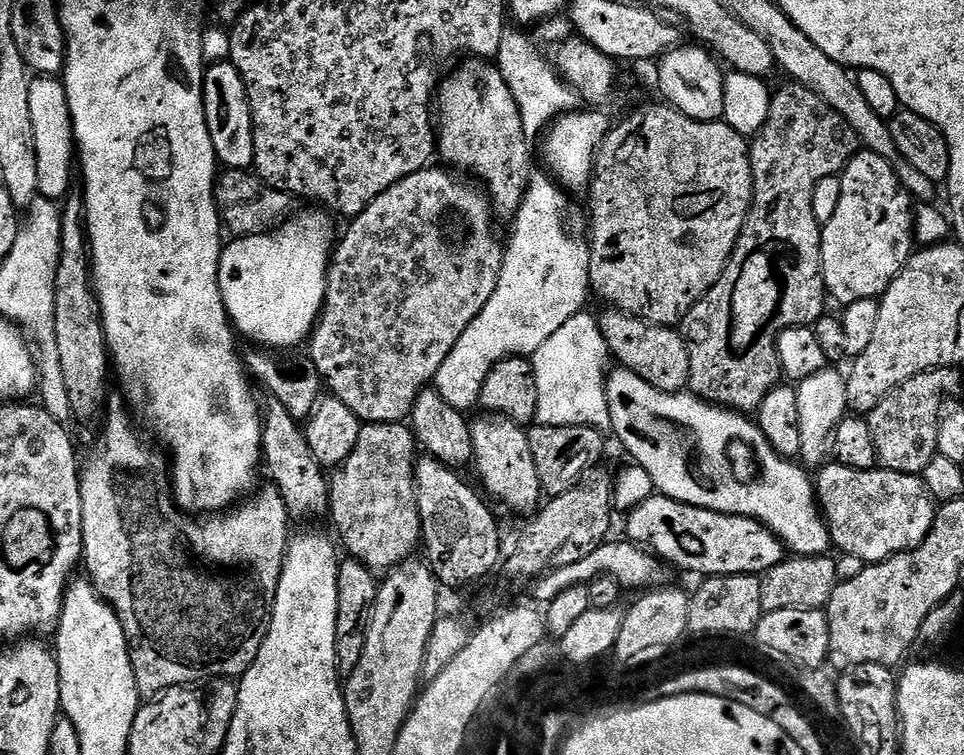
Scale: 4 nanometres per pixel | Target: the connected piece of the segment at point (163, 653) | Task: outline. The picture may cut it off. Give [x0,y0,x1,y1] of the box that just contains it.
[80,403,290,698]

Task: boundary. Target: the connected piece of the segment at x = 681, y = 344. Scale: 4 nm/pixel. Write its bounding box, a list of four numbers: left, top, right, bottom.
[599,310,690,392]

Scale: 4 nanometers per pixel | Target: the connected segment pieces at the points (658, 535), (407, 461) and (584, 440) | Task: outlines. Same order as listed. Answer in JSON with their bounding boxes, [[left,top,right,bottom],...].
[[627,494,786,578],[330,423,422,574],[527,425,604,497]]

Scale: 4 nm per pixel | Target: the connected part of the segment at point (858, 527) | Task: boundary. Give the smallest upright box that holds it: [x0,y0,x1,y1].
[814,462,937,565]

